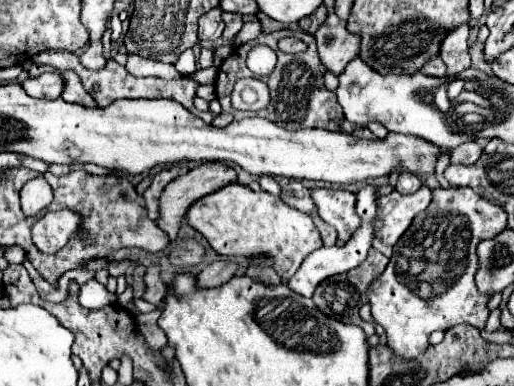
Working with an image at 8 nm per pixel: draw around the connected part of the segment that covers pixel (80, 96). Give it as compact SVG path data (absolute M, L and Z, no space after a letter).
M61 73L65 77L65 93L61 95L67 103L79 103L85 107L99 107L93 97L89 97L89 93L85 93L81 81L77 81L75 73Z

